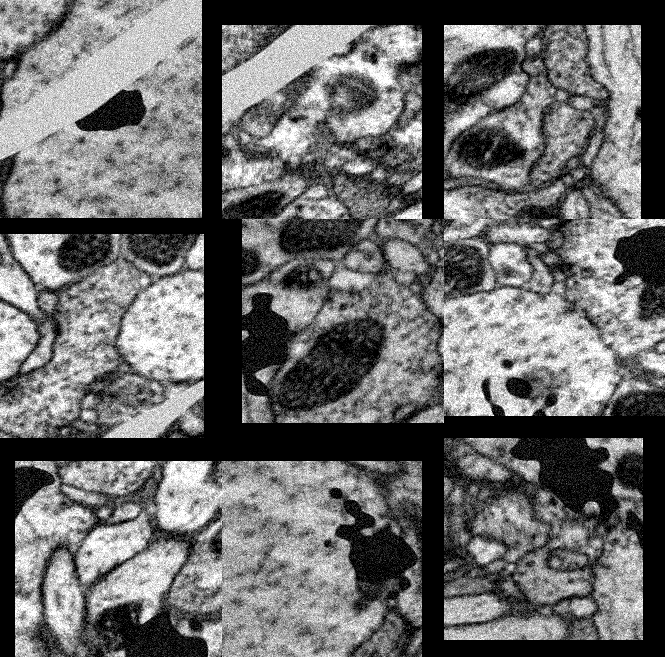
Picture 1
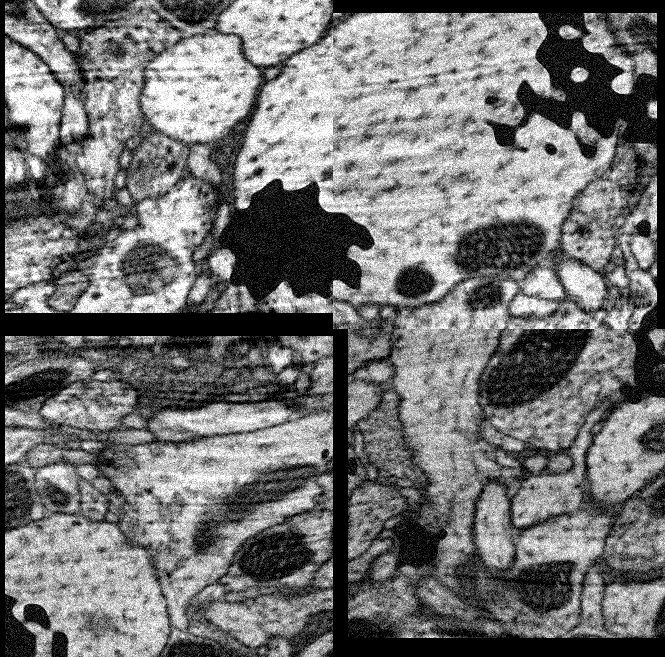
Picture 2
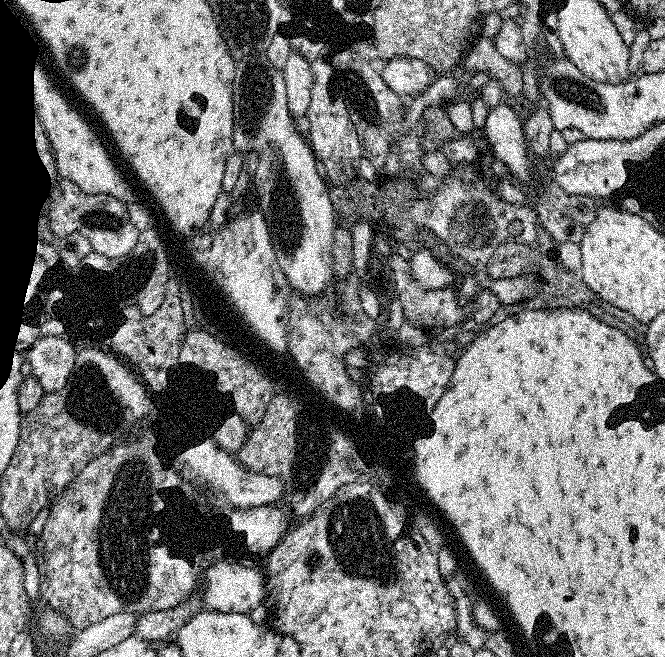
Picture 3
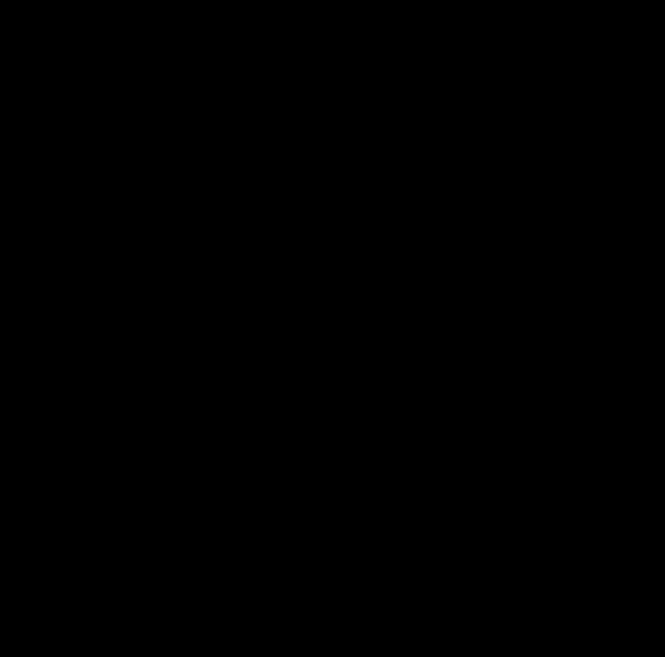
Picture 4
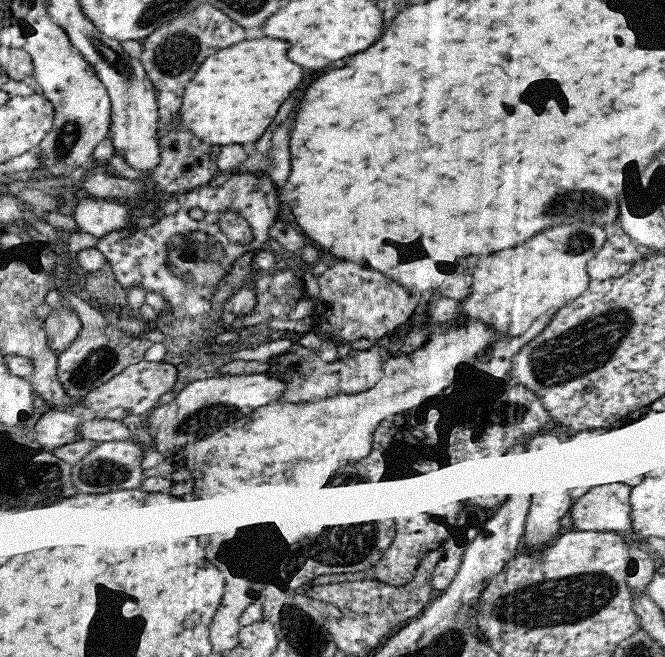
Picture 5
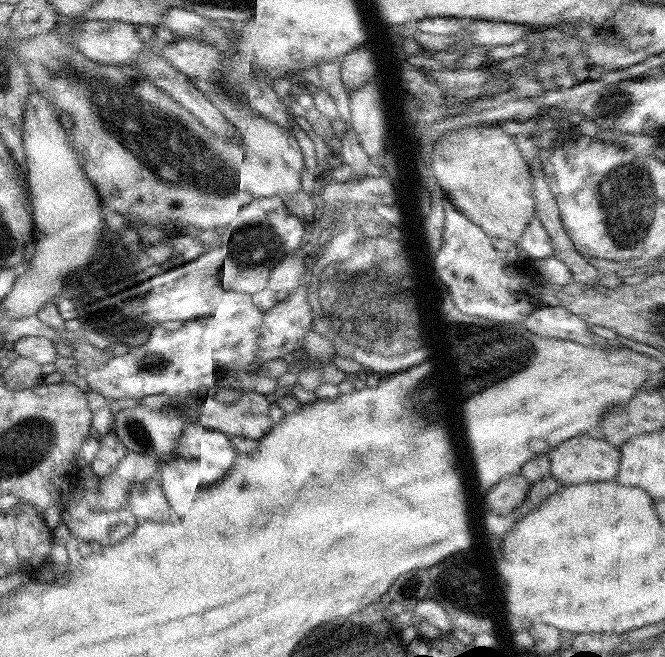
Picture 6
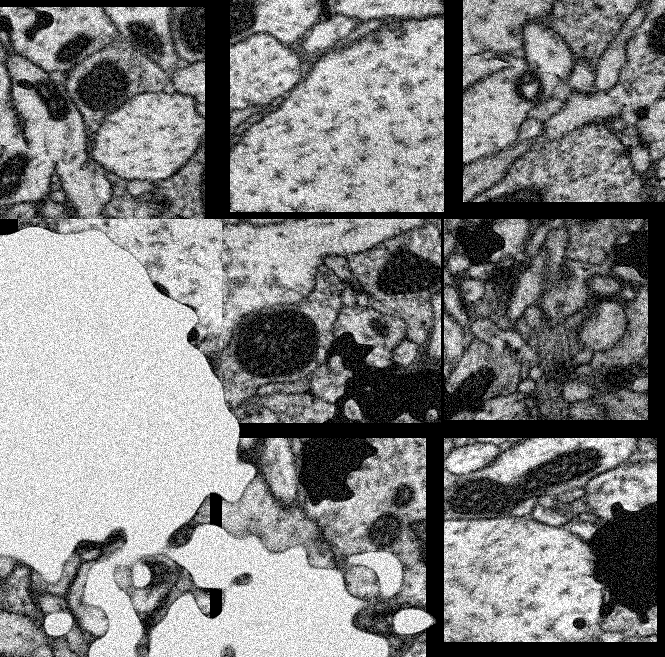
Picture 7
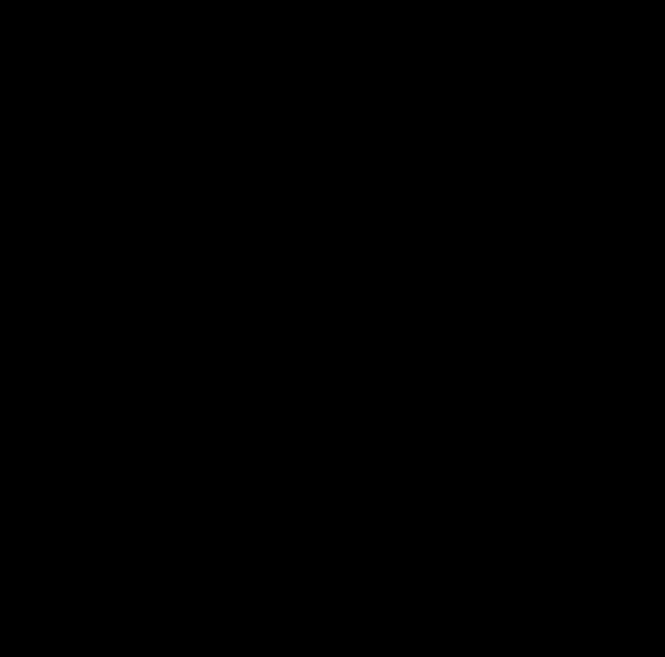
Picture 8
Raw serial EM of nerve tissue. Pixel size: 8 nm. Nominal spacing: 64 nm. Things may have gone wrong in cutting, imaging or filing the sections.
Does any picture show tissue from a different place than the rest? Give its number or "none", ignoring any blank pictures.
6

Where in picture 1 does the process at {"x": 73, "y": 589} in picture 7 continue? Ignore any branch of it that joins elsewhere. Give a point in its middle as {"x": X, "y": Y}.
{"x": 202, "y": 474}

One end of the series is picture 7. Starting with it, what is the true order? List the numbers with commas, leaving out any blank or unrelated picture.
7, 3, 5, 2, 1

